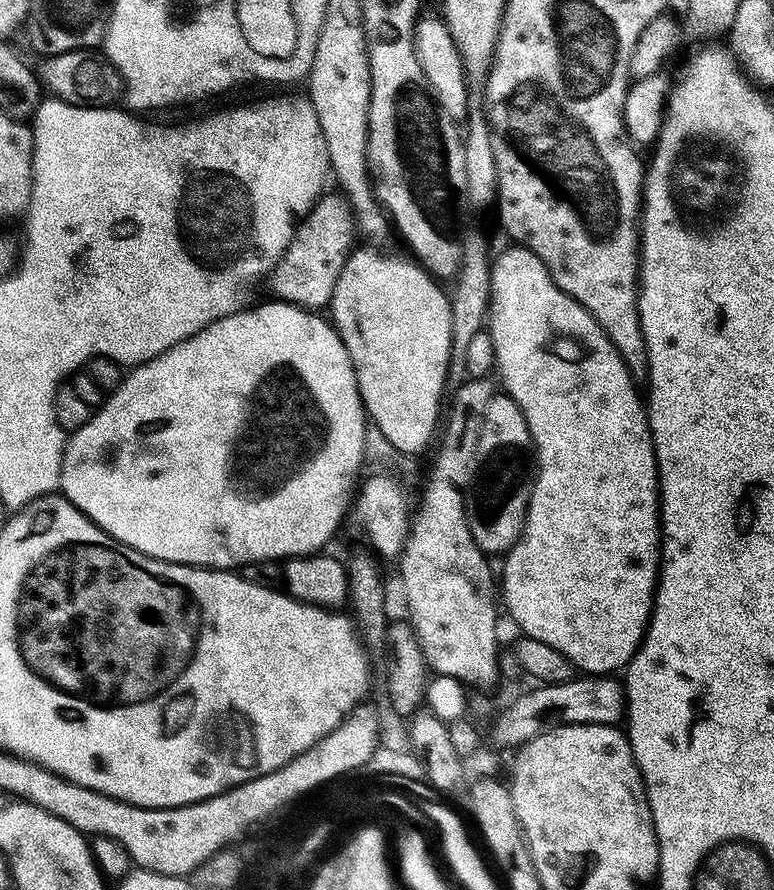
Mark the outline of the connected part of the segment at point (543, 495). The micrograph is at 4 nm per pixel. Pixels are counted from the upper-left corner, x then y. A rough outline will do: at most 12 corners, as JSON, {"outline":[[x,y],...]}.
{"outline":[[538,254],[491,261],[538,465],[504,560],[584,674],[644,641],[660,478],[633,373]]}

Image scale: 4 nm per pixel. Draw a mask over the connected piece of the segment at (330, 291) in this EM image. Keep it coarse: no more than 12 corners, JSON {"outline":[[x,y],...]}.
{"outline":[[325,191],[267,277],[273,297],[320,310],[354,251],[352,203]]}

